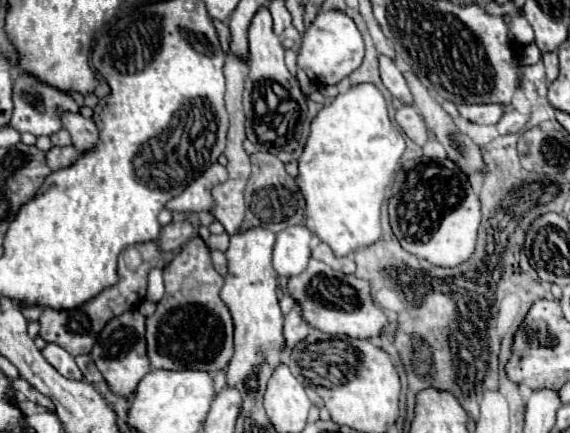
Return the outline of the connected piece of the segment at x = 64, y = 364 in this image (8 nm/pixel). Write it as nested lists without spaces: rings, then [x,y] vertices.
[[[47,344],[41,352],[43,352],[45,360],[47,360],[59,374],[63,374],[65,378],[83,380],[83,374],[81,374],[81,370],[79,370],[79,366],[75,364],[75,358],[73,358],[67,350],[63,350],[61,346],[57,346],[57,344]]]

